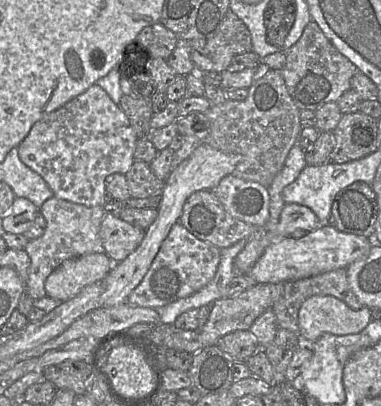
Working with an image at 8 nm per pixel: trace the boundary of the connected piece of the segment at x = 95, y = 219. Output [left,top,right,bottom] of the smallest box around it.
[24,196,106,300]

